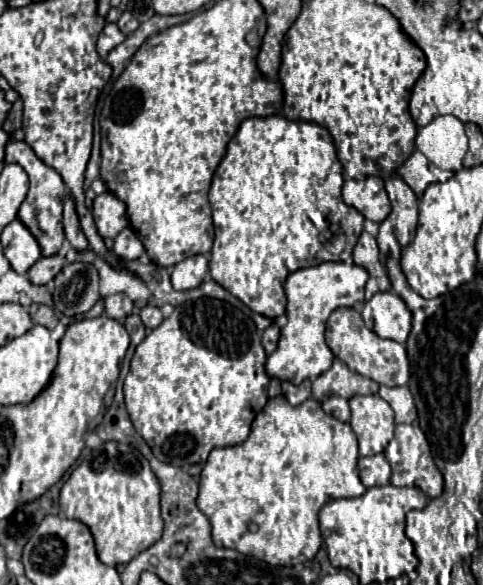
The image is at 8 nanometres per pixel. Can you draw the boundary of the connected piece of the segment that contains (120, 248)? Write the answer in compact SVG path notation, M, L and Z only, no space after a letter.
M130 226L114 238L114 254L122 260L136 260L144 254L144 246Z

